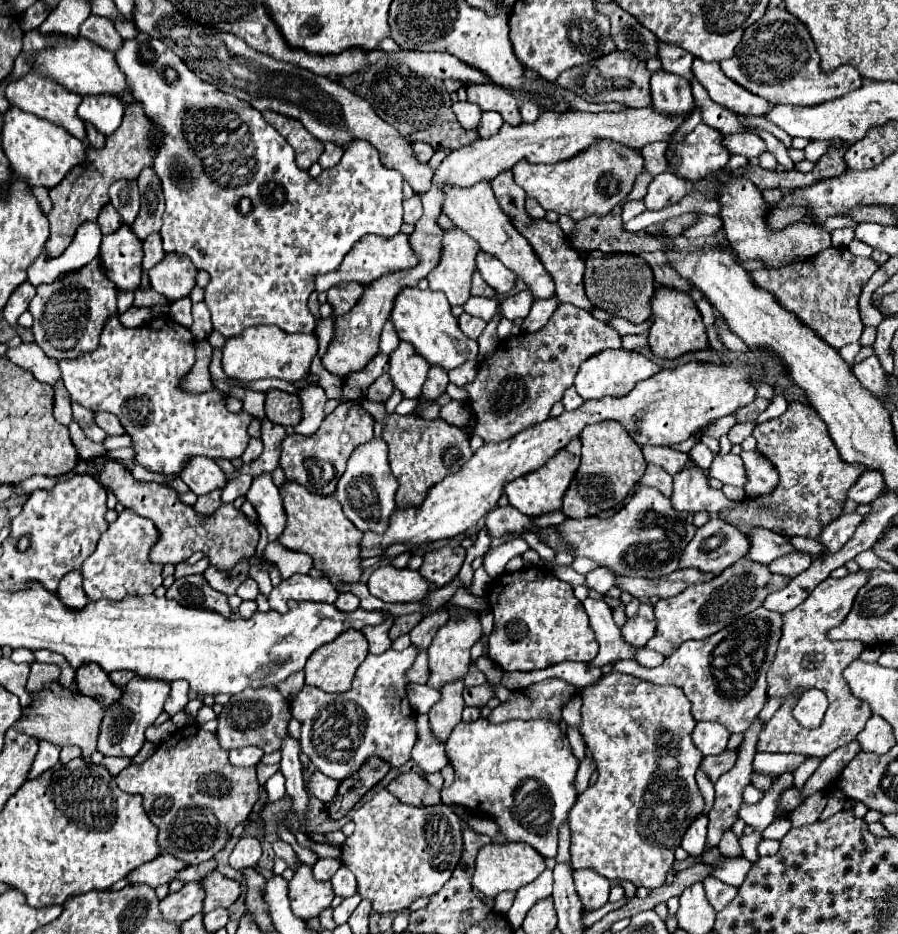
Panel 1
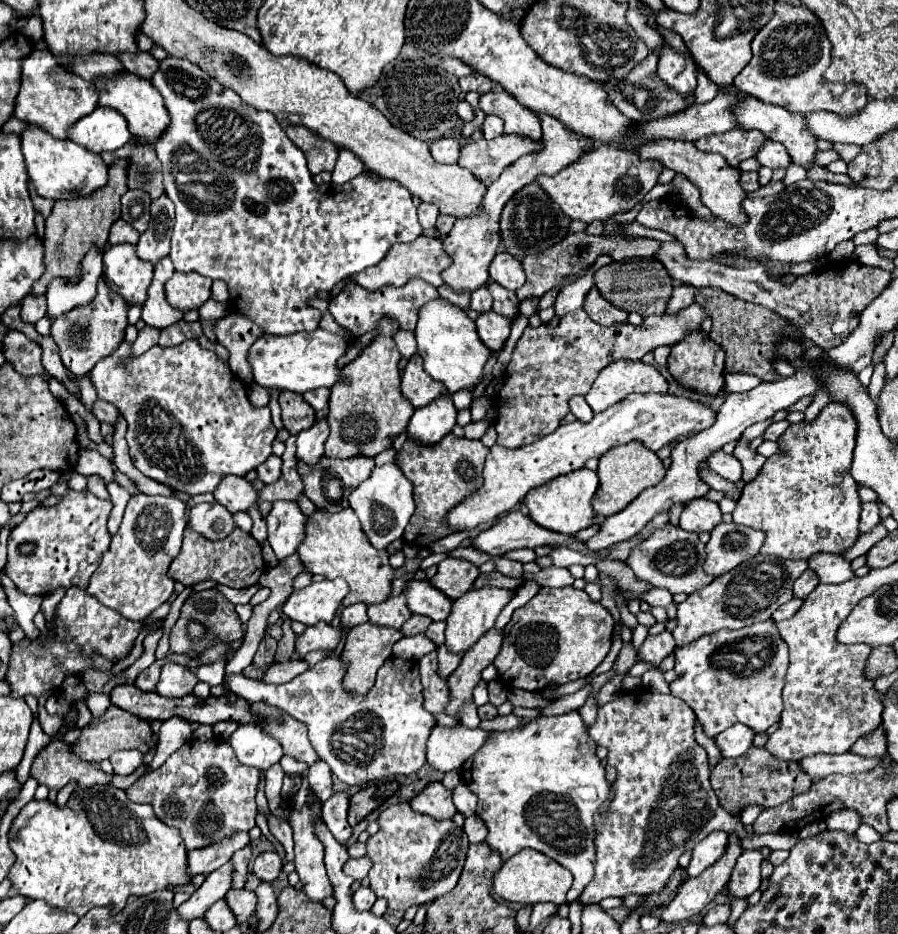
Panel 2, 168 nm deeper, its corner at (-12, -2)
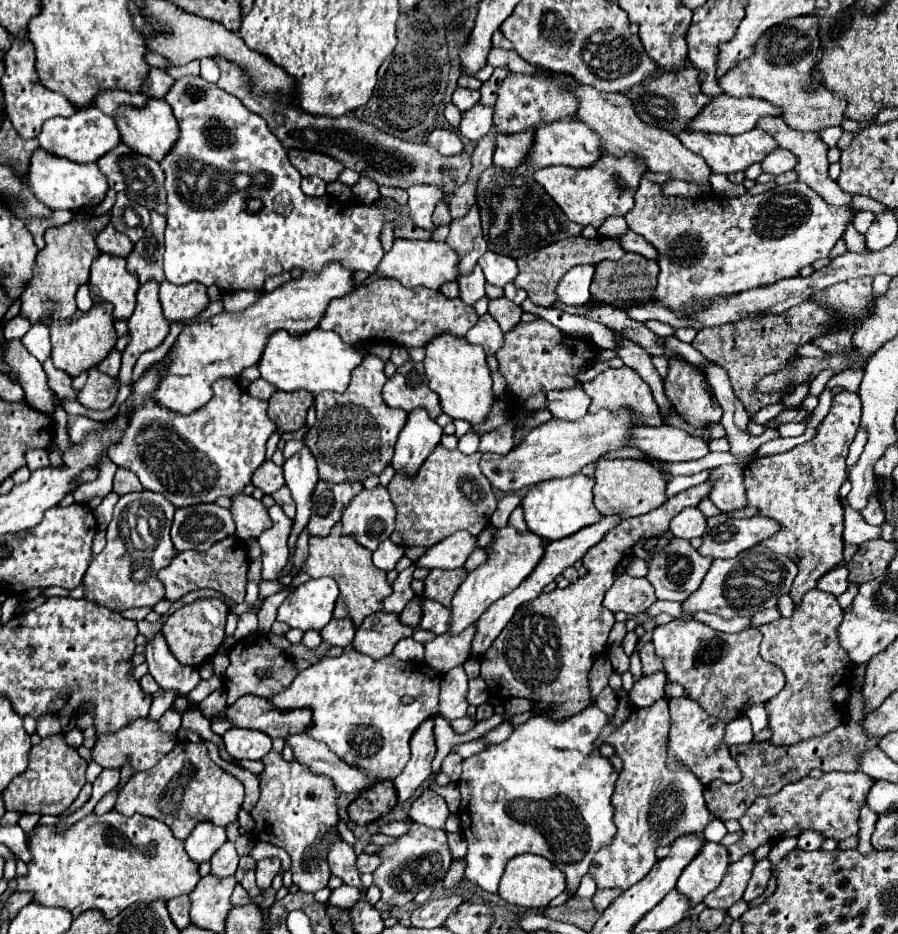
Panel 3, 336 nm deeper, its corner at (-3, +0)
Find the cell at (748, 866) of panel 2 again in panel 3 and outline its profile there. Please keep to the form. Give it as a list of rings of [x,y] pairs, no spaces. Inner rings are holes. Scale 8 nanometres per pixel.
[[[745,855],[741,863],[731,863],[727,867],[727,873],[721,881],[721,885],[705,897],[707,907],[717,907],[717,909],[729,909],[733,903],[737,903],[743,897],[743,891],[747,887],[747,881],[753,871],[753,855]]]

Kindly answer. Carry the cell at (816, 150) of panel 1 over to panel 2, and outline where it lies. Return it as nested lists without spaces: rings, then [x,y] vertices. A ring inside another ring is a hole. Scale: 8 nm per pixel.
[[[842,143],[842,145],[832,145],[832,149],[840,155],[840,159],[842,161],[850,161],[850,159],[854,159],[856,155],[858,155],[858,151],[860,151],[860,147],[858,145],[846,145],[846,143]]]

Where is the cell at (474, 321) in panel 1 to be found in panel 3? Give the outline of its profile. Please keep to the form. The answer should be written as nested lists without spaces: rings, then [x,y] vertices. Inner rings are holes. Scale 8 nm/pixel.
[[[489,313],[479,317],[477,325],[467,331],[465,339],[469,343],[481,345],[485,349],[485,355],[495,355],[503,347],[503,331],[497,327],[497,321]]]

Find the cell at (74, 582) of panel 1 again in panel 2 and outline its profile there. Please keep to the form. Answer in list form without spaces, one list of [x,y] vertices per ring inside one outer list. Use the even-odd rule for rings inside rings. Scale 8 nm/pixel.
[[[72,587],[70,591],[66,591],[56,611],[56,639],[48,637],[44,645],[40,645],[38,641],[22,639],[18,645],[14,645],[6,681],[12,685],[12,693],[16,697],[24,697],[26,693],[38,697],[44,691],[60,687],[66,673],[78,675],[92,667],[90,661],[86,661],[86,653],[80,653],[82,647],[98,649],[98,653],[110,657],[112,661],[122,659],[130,653],[140,627],[142,623],[134,623],[130,619],[124,619],[120,613],[102,607],[102,603],[96,601],[96,597],[92,597],[90,593],[86,593],[86,589]]]

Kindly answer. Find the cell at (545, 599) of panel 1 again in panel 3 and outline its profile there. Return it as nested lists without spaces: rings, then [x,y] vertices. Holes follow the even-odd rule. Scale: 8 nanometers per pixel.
[[[705,481],[701,485],[695,485],[687,491],[677,493],[675,497],[669,499],[669,503],[665,503],[665,507],[659,507],[657,511],[651,511],[647,515],[639,515],[633,519],[623,519],[619,521],[607,535],[603,541],[599,541],[597,545],[593,545],[587,555],[583,557],[585,561],[585,569],[587,575],[577,579],[575,583],[571,583],[565,589],[555,589],[551,593],[541,593],[533,603],[523,605],[515,617],[505,625],[505,629],[499,633],[499,637],[493,641],[493,645],[481,655],[481,677],[485,679],[489,693],[501,699],[509,699],[509,697],[525,697],[531,699],[533,705],[533,713],[535,715],[549,715],[551,719],[567,719],[577,715],[579,711],[587,709],[593,701],[591,701],[591,689],[589,689],[589,671],[593,667],[593,661],[601,655],[607,653],[607,637],[609,631],[615,623],[613,613],[609,609],[605,609],[601,605],[603,595],[607,593],[607,589],[613,585],[613,573],[623,575],[629,567],[629,563],[635,559],[633,547],[641,541],[641,539],[653,539],[653,537],[661,537],[663,533],[669,531],[669,523],[671,519],[683,511],[685,507],[697,507],[699,501],[707,499],[709,493],[713,489],[713,481]]]

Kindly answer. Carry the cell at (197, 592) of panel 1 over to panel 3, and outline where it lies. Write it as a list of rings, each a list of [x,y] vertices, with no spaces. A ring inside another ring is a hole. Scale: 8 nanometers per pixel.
[[[221,599],[193,601],[189,605],[183,605],[175,613],[171,613],[169,619],[165,621],[161,633],[165,635],[171,653],[177,657],[177,661],[181,665],[199,667],[201,663],[209,661],[215,655],[217,647],[223,643],[227,615],[229,615],[229,607]]]

